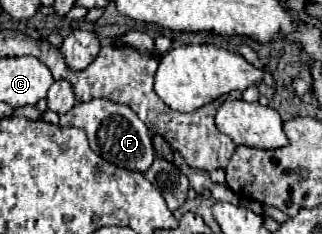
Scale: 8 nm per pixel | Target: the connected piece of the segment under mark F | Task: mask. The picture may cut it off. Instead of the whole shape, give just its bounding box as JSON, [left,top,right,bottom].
[60,99,154,173]

